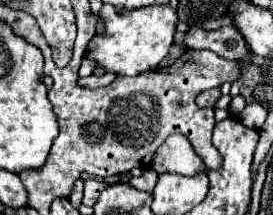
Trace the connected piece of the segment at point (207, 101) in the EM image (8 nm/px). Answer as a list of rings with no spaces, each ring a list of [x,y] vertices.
[[[219,89],[203,91],[203,93],[197,97],[197,105],[199,105],[199,107],[213,107],[219,97],[221,97],[221,91],[219,91]]]

